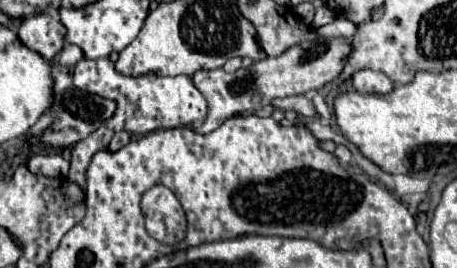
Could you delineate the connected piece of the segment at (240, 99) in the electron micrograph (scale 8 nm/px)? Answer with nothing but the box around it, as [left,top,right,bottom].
[193,37,353,135]

